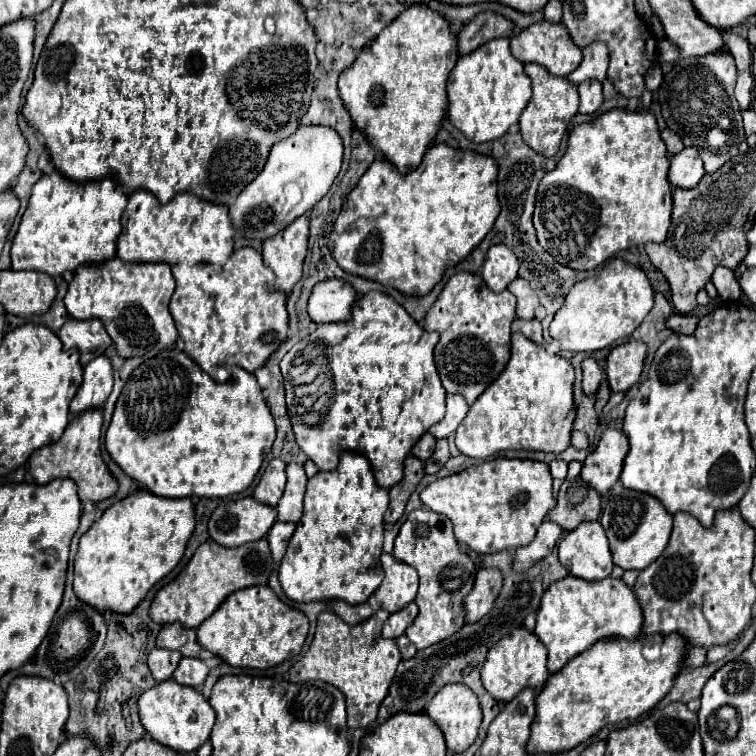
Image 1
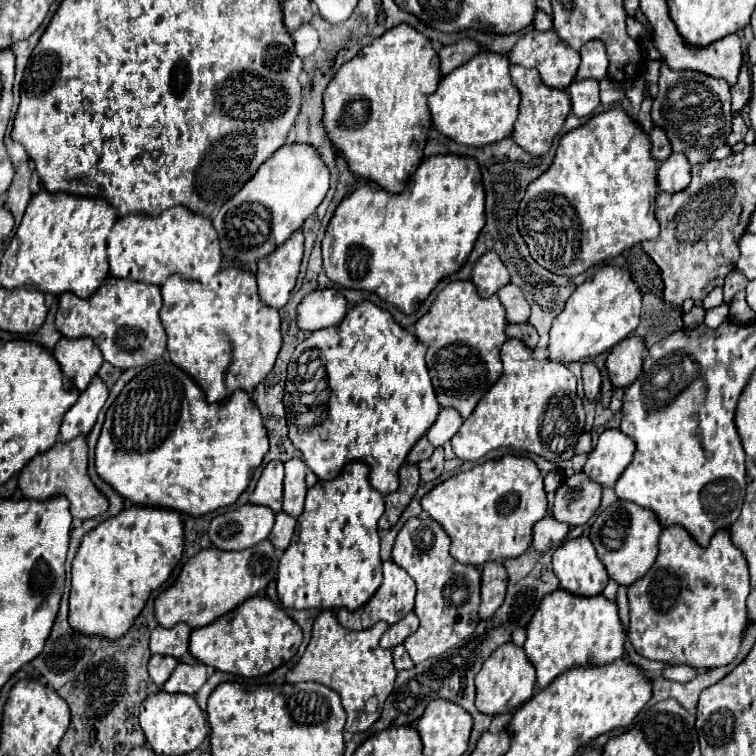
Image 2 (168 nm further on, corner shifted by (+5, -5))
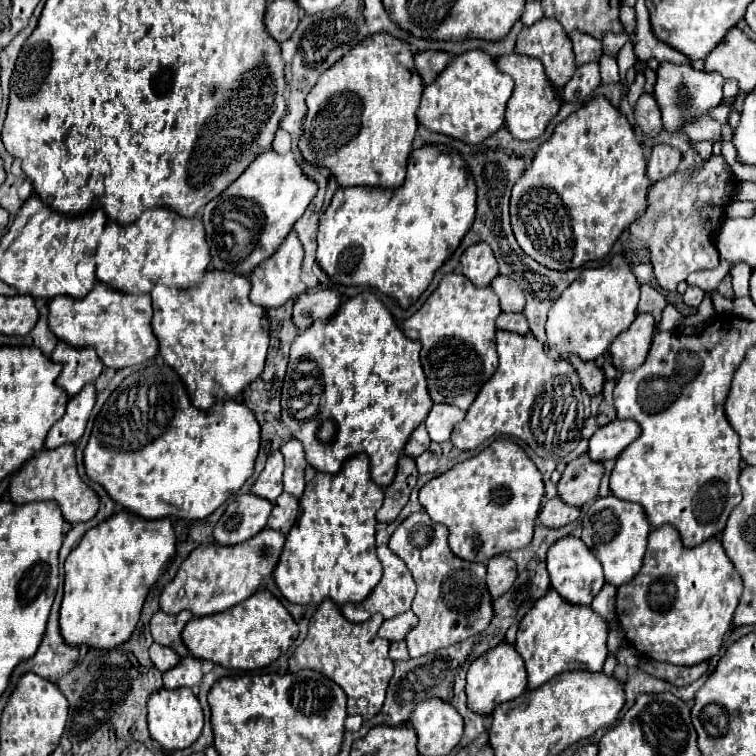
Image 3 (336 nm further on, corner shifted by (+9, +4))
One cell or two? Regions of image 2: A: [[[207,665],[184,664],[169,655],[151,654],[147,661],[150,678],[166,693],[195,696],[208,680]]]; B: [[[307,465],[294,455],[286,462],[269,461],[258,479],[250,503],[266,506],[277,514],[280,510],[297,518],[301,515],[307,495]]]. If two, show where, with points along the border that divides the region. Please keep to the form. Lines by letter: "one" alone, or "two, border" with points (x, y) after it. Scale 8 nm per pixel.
A: two, border (179, 661), (169, 675), (161, 688)
B: two, border (284, 462), (282, 480), (283, 509)

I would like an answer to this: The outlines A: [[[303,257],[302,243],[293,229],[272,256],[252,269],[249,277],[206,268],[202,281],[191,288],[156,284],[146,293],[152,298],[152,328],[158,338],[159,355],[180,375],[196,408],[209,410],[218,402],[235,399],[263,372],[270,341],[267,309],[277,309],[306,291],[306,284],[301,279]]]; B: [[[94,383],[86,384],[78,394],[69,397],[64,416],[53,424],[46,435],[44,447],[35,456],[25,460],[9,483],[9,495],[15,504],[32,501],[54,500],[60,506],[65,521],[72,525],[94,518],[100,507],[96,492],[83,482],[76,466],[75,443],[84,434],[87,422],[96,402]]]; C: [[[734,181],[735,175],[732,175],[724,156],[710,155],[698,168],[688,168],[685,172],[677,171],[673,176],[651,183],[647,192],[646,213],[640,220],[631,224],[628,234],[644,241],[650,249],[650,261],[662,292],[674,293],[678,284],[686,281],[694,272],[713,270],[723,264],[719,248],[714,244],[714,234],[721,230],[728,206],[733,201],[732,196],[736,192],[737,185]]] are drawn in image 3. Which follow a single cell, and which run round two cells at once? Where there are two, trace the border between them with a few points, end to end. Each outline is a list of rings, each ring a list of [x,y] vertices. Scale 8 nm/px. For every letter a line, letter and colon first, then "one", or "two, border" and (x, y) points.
A: two, border (249, 277), (251, 283), (249, 298), (266, 309)
B: two, border (74, 443), (66, 442), (57, 447), (44, 447)
C: one

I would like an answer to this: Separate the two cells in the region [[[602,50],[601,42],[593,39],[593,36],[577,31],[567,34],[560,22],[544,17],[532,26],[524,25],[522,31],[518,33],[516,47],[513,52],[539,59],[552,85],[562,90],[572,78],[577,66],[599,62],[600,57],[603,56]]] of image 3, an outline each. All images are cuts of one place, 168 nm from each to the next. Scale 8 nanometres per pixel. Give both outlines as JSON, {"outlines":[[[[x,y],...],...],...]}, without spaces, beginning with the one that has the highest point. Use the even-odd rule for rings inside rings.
{"outlines":[[[[544,17],[532,26],[524,25],[513,52],[539,59],[548,79],[559,90],[569,82],[577,68],[569,34],[554,19]]],[[[577,31],[571,32],[569,37],[573,44],[575,64],[577,64],[577,66],[591,62],[599,62],[600,57],[603,56],[601,42],[593,39],[593,36]]]]}

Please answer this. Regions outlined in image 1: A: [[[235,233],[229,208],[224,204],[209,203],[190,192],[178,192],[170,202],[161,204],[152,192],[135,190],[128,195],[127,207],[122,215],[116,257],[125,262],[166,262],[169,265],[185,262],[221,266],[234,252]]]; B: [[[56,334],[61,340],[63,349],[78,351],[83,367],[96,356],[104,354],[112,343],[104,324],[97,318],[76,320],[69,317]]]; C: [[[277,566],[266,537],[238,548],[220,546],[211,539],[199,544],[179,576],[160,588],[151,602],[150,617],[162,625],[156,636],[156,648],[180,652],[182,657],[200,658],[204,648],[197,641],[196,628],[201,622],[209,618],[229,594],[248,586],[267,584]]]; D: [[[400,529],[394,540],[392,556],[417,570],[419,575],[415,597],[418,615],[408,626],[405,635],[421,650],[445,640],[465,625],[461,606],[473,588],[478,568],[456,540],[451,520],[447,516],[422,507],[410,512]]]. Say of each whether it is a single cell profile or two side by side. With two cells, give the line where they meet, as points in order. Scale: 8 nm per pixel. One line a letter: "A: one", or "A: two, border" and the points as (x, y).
A: one
B: one
C: two, border (162, 625), (176, 621), (185, 627), (193, 627), (195, 629)
D: one

